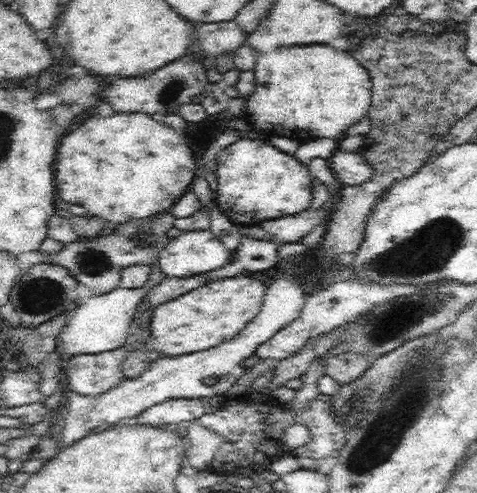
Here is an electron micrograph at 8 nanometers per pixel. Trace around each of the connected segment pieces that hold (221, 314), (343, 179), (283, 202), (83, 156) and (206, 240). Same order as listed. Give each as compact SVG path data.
M249 274L235 278L218 278L175 297L174 300L162 301L162 304L154 305L148 332L143 336L142 350L156 352L159 358L174 358L183 355L203 352L230 340L244 329L257 315L262 307L266 288L262 282L258 282Z
M336 148L327 158L333 176L340 184L355 185L365 181L371 173L369 164L355 151Z
M238 138L217 153L215 202L222 214L235 226L251 227L263 220L300 212L311 205L310 178L308 167L298 164L290 154L258 138Z
M116 112L112 116L94 114L84 118L74 130L62 136L56 160L54 160L54 194L68 204L84 206L94 218L102 218L113 226L126 224L130 220L156 216L168 212L176 199L190 188L189 184L198 174L197 158L192 157L190 148L184 144L184 136L178 130L158 122L146 112Z
M194 229L181 231L178 236L168 238L158 251L157 262L160 263L161 271L168 276L192 276L197 272L214 271L226 265L231 258L232 252L218 238L218 235L210 229Z

